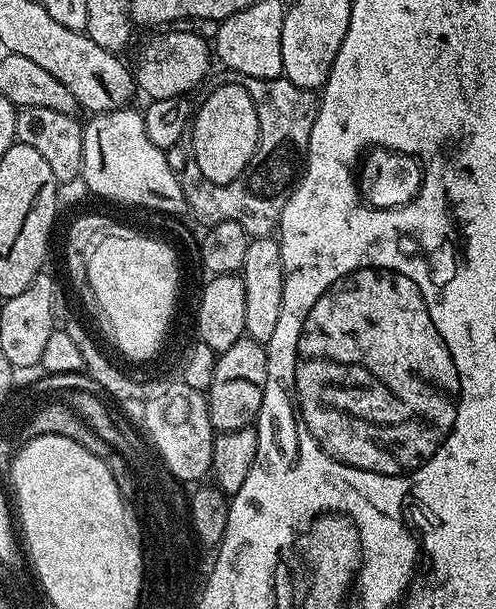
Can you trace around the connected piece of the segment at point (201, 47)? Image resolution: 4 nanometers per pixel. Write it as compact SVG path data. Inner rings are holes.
M155 30L145 37L139 44L135 52L135 64L133 63L134 81L136 87L141 89L148 95L147 98L155 99L169 99L176 98L187 93L195 87L205 76L209 66L209 54L211 58L211 48L209 48L200 33L193 31L189 32L175 32L173 30Z

